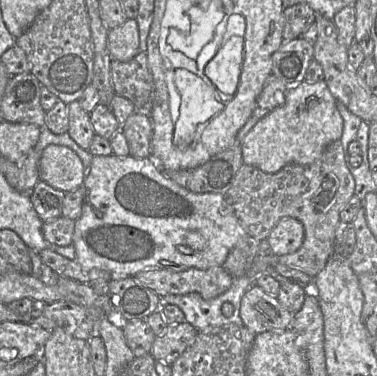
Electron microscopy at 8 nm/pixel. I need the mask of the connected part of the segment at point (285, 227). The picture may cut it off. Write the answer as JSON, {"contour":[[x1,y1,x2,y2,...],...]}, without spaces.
{"contour":[[282,217,270,231,267,242,276,256,292,254,302,245,304,226,293,217]]}

